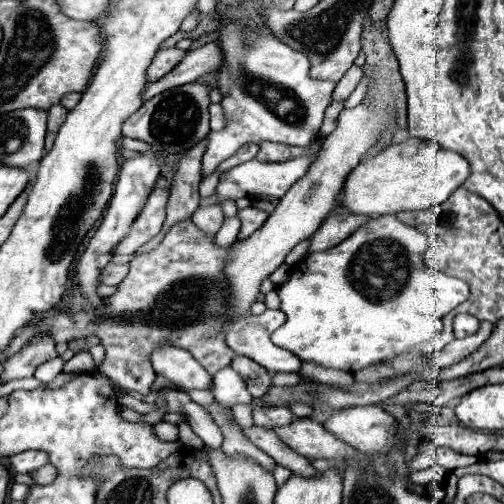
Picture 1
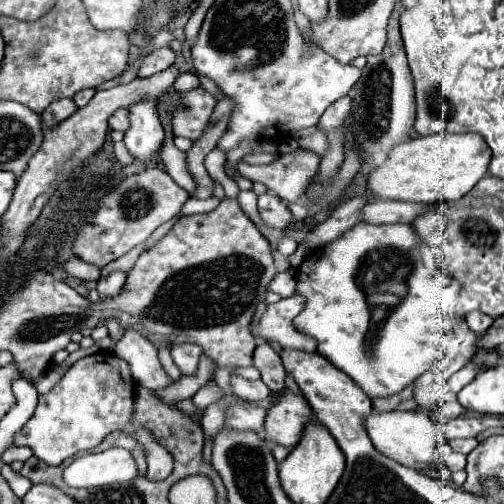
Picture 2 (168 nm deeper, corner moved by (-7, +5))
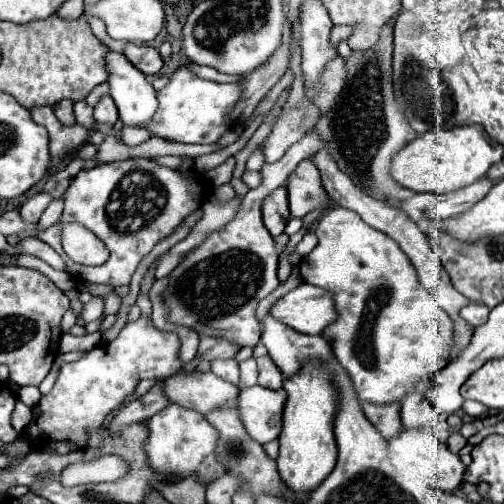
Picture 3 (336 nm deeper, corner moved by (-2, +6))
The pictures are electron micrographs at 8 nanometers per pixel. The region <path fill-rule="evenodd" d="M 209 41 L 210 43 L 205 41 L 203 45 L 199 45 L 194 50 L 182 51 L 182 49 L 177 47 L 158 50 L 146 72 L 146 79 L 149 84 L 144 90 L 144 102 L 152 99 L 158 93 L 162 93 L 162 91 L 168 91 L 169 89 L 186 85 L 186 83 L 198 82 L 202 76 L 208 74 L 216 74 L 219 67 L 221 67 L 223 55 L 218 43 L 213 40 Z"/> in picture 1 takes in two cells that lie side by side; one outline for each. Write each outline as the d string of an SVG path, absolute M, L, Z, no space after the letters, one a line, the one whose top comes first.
M209 40L197 49L188 50L185 58L173 67L169 74L157 82L150 82L145 87L143 100L147 102L158 93L168 91L186 83L198 82L202 76L213 74L219 70L222 63L222 52L217 42Z
M177 47L158 50L146 72L148 82L157 82L157 80L164 78L169 74L169 71L172 71L173 67L176 67L185 58L186 54L187 51L182 51Z

